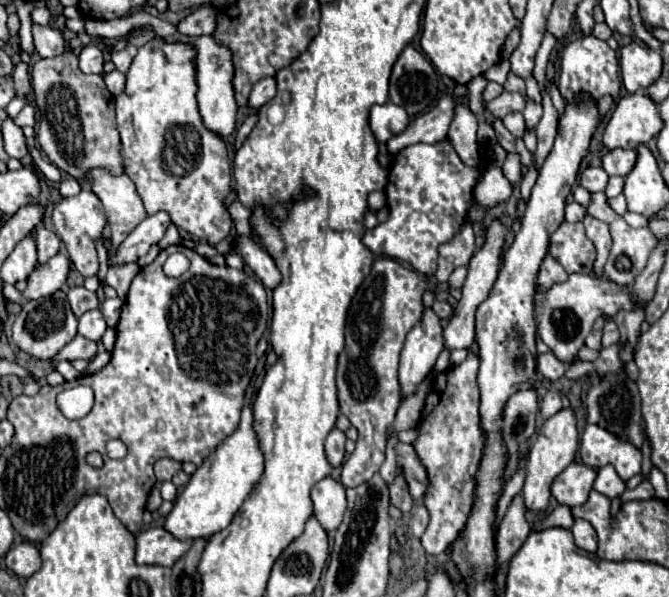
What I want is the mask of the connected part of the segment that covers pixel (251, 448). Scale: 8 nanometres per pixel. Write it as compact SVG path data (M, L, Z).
M243 407L237 431L227 435L191 475L189 483L175 499L173 511L167 515L165 529L177 539L209 539L213 533L225 529L235 517L243 499L257 485L263 463L265 457L261 455L261 445L257 443L257 431L253 431L253 409Z

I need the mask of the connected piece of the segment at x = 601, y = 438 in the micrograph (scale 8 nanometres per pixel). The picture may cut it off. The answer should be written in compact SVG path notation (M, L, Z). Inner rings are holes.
M597 425L585 427L579 453L587 467L599 469L605 465L613 465L623 481L641 473L641 451L627 441L623 443Z

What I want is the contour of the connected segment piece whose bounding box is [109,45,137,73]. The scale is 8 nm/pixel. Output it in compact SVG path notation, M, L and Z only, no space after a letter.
M129 45L129 47L123 49L123 51L113 51L113 49L109 49L111 61L113 61L115 67L117 67L119 71L123 71L123 73L127 73L127 69L129 69L135 53L137 53L137 47L133 47L133 45Z

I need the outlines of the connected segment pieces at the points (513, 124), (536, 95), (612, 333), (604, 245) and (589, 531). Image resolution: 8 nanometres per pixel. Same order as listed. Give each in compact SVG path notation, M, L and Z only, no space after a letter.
M509 113L503 117L503 125L515 135L515 137L523 137L525 133L525 119L521 113Z
M529 75L529 79L525 79L527 83L527 97L533 99L535 103L541 103L541 89L539 89L539 83L533 75Z
M611 319L605 323L605 329L603 329L603 347L607 345L613 345L619 341L619 331L617 331L617 323Z
M585 215L583 225L585 225L585 231L587 231L587 237L597 247L597 259L595 259L595 265L593 265L593 273L597 277L601 277L603 275L603 263L607 261L609 247L611 247L611 231L609 231L609 225L607 223L601 223L599 219L593 219L591 215Z
M575 519L575 525L573 525L571 531L573 531L575 543L577 543L579 549L589 551L589 553L595 553L597 551L597 533L591 527L591 523L587 523L583 519Z

